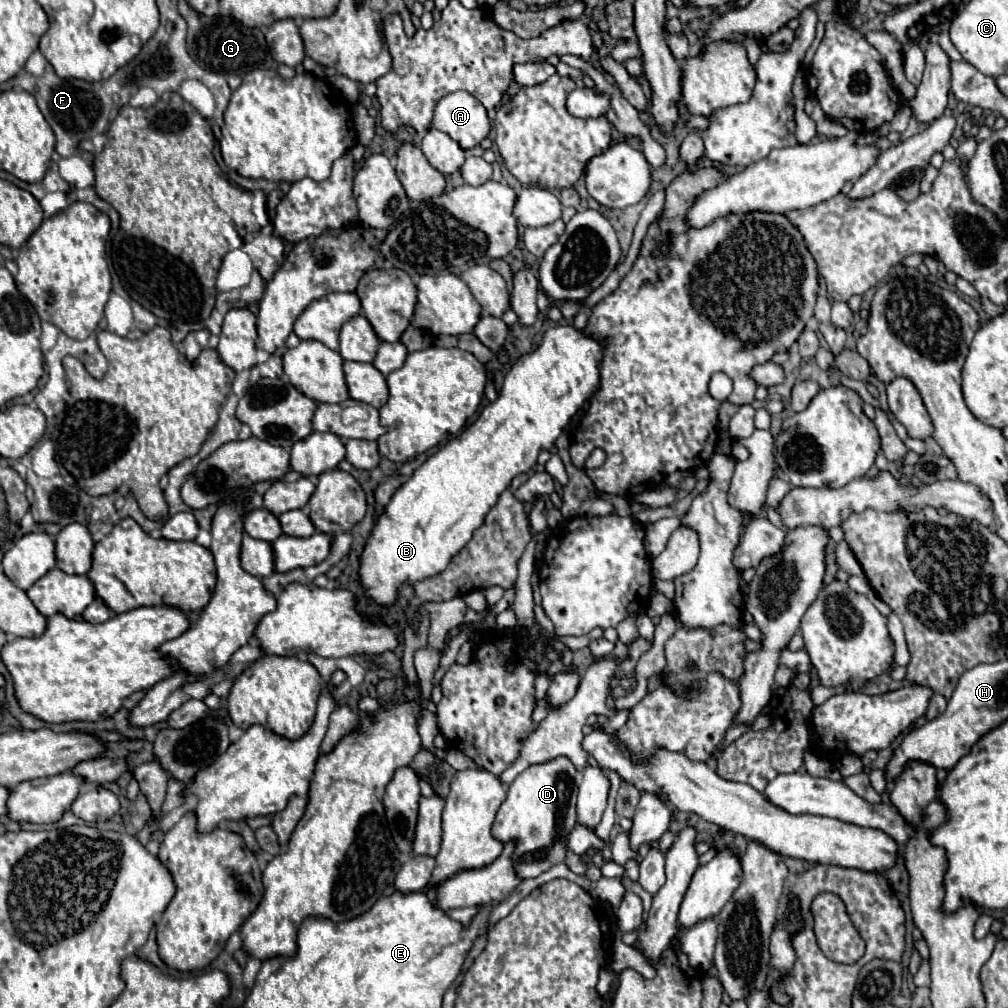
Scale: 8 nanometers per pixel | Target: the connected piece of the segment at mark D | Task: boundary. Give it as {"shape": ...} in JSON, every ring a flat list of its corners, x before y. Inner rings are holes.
{"shape":[[558,756,558,760,526,768,510,784,508,796,496,814,492,834,500,842,512,840,516,844,514,868,520,878,534,878,558,862,564,862,574,874,586,874,588,862,566,850,566,838,576,824,576,772,578,770,570,760]]}

